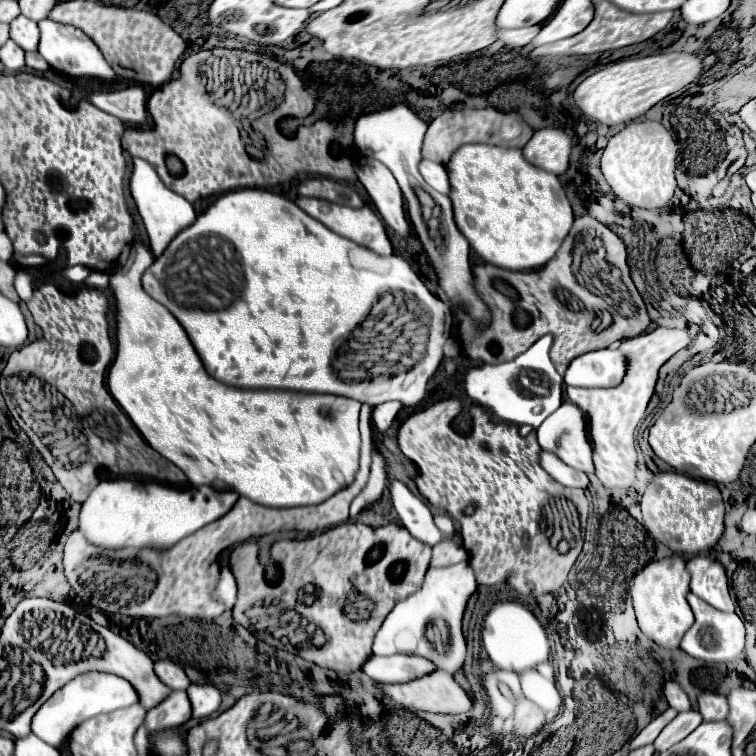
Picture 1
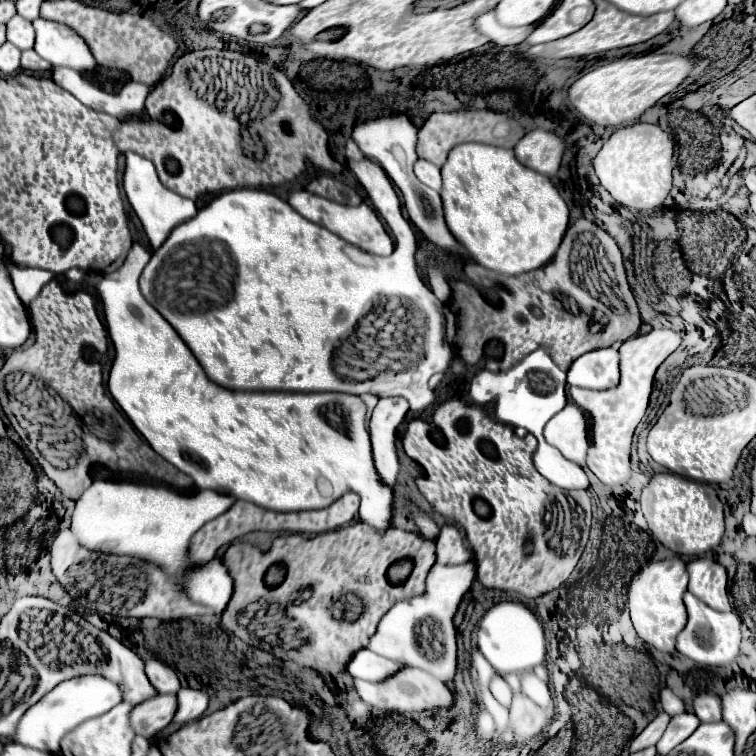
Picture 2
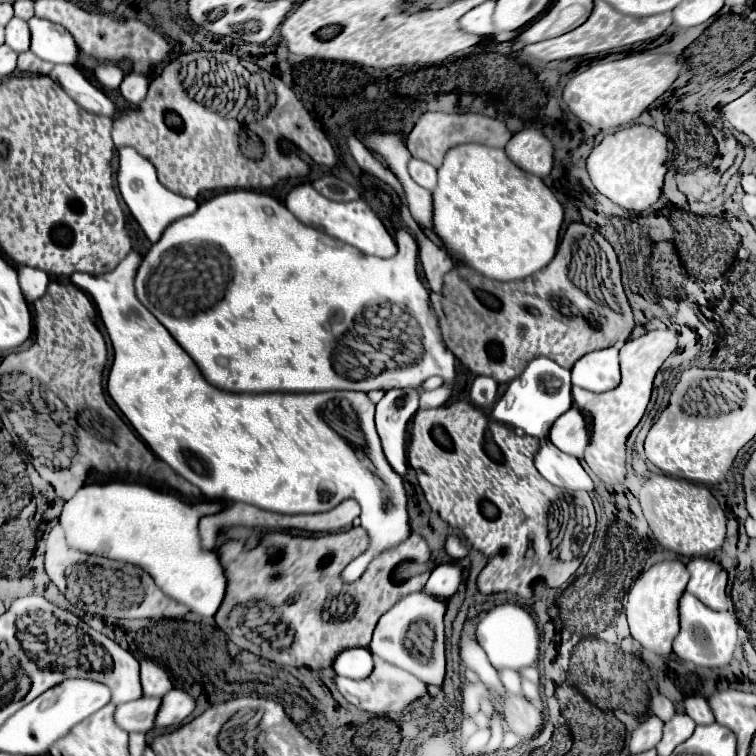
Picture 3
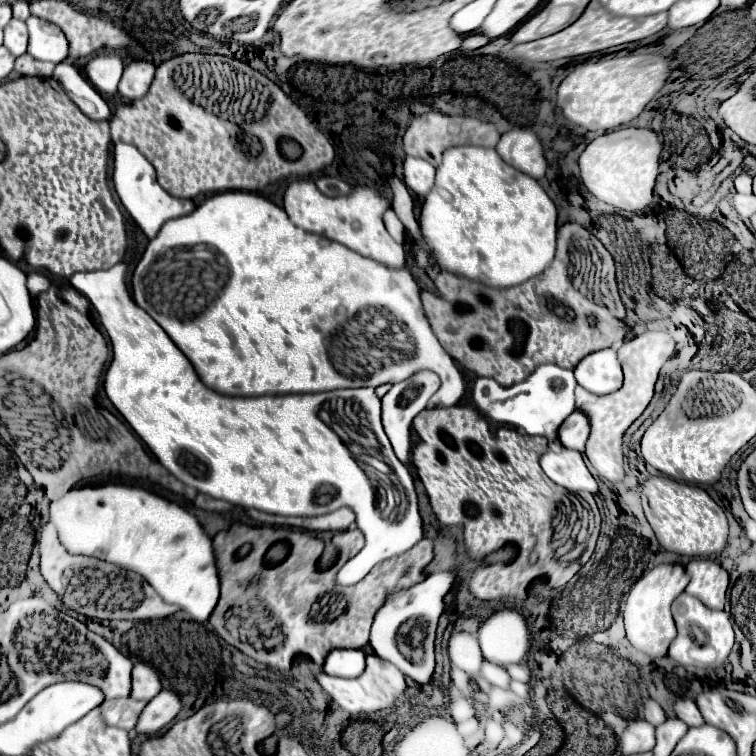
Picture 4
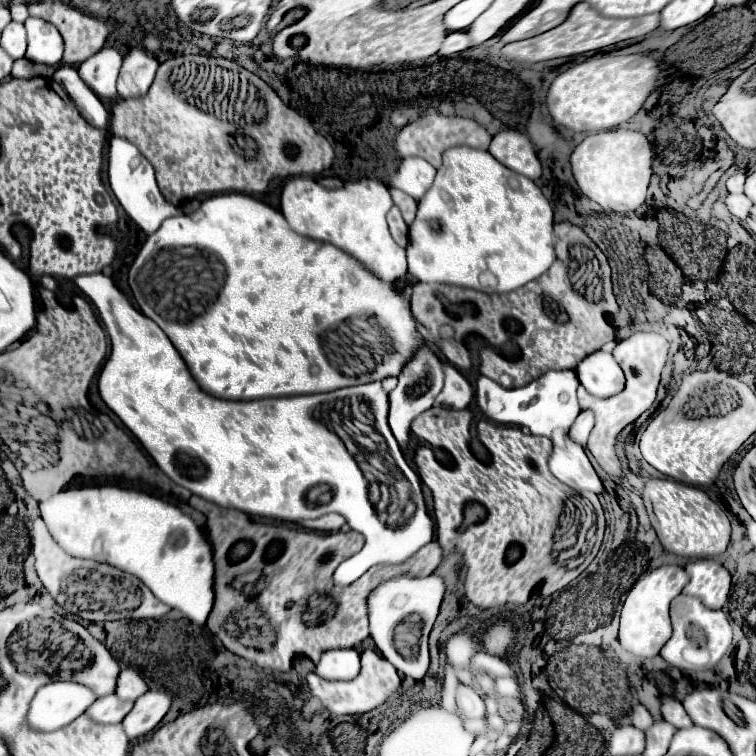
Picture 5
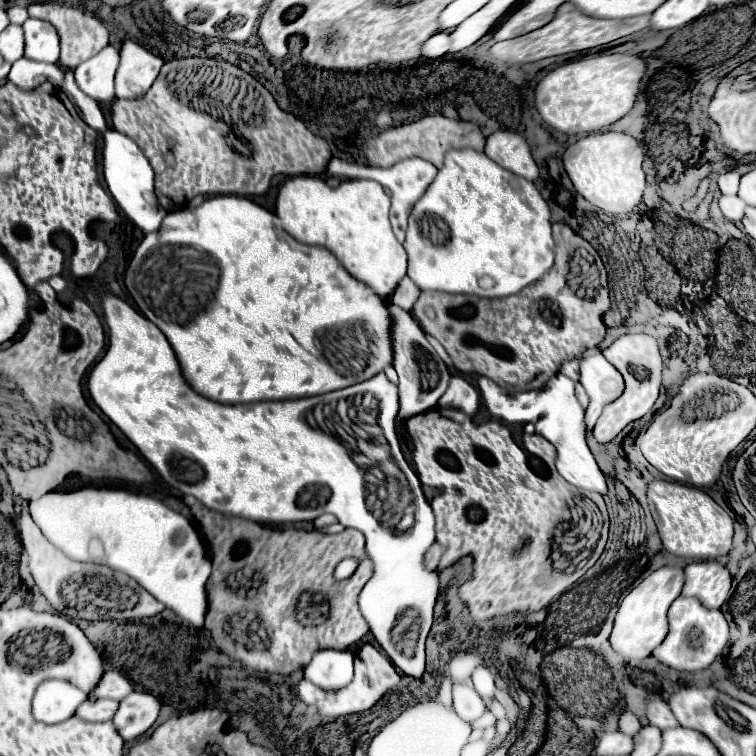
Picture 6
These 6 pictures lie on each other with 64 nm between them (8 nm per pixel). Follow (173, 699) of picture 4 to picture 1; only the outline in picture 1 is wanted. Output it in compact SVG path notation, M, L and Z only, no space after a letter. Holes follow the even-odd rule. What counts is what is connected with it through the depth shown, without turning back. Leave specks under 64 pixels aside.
M192 684L188 694L194 708L194 718L208 718L220 708L224 690L214 684Z

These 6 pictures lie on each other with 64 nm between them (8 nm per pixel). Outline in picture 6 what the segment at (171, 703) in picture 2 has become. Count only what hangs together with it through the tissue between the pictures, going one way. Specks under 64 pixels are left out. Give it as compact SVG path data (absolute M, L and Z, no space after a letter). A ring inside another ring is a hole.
M90 698L76 710L76 716L86 722L110 722L112 716L116 714L116 708L118 708L116 700Z

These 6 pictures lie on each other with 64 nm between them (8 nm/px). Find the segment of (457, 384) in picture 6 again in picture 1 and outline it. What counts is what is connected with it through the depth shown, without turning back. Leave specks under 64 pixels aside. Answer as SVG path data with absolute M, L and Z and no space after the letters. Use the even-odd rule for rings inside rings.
M244 188L244 190L226 192L224 196L220 196L202 216L196 218L196 222L192 226L182 230L170 242L170 246L166 248L166 252L160 258L154 260L154 264L142 276L142 288L154 300L164 304L178 318L178 322L188 332L196 352L200 354L200 358L202 358L202 362L212 378L216 378L224 384L230 384L230 386L238 386L238 388L276 388L276 390L336 394L336 396L346 396L346 398L358 400L360 404L368 404L372 408L376 408L378 404L390 402L390 400L398 400L406 406L408 404L416 406L424 400L426 390L428 390L428 380L434 376L434 372L438 370L438 366L442 362L442 356L444 356L442 346L444 346L444 340L450 336L450 326L452 326L450 308L426 288L426 284L416 276L416 272L412 270L412 266L406 258L402 258L402 256L376 256L374 252L368 252L366 248L358 248L352 240L338 236L336 232L332 232L330 228L320 224L320 220L304 214L304 210L296 202L292 202L284 196L278 196L274 192L260 190L260 188ZM234 250L238 252L240 260L234 260ZM402 284L404 284L404 294L410 294L422 302L422 308L424 308L422 316L420 316L422 320L414 320L412 328L402 328L402 332L398 332L398 338L394 338L390 344L374 344L374 340L372 342L348 340L352 336L352 330L360 322L366 320L372 306L378 302L378 298L386 292L400 290Z

